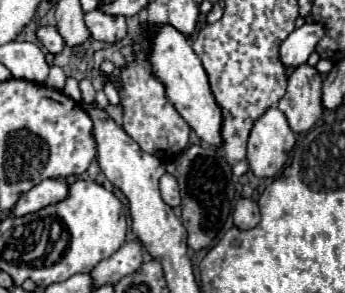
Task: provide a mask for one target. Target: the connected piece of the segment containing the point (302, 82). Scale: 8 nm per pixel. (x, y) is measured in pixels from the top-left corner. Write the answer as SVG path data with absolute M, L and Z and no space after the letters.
M303 64L289 76L287 92L279 100L279 110L287 116L293 132L307 132L323 112L321 106L321 74Z

